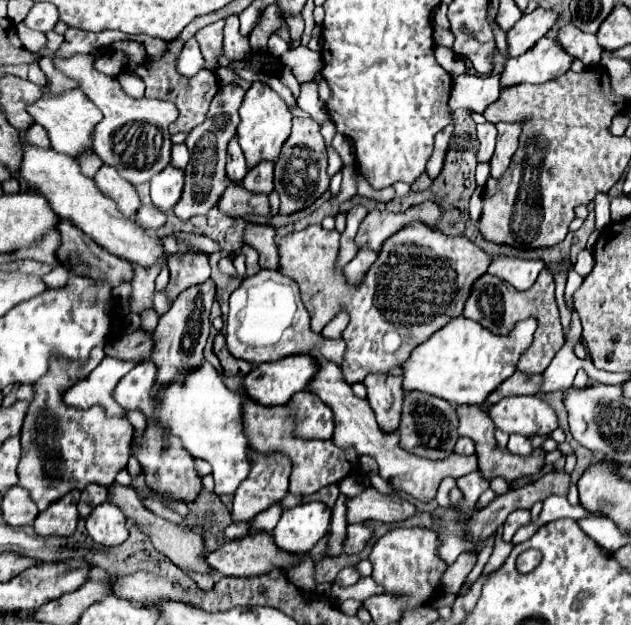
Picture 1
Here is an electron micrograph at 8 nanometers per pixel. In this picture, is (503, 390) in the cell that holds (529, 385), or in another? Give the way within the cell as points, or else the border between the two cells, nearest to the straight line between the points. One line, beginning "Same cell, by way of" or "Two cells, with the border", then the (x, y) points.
Same cell, by way of (516, 387)

